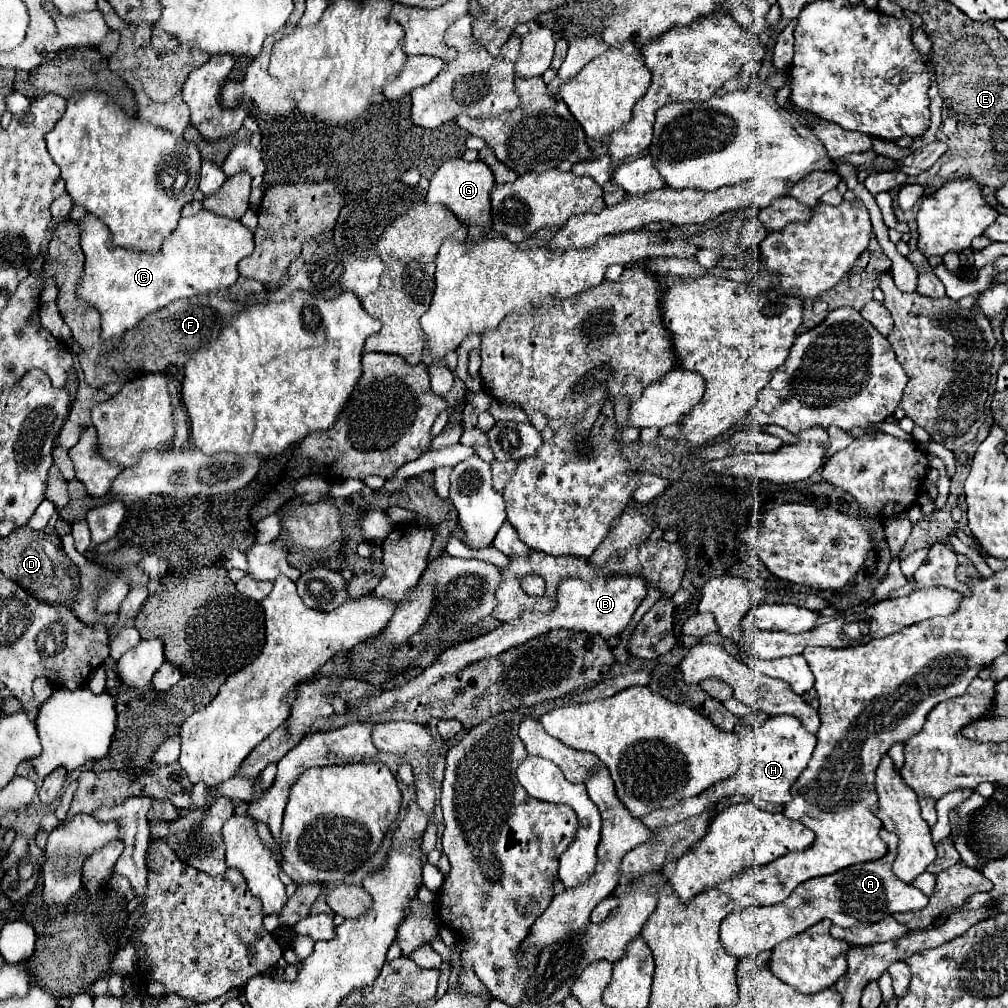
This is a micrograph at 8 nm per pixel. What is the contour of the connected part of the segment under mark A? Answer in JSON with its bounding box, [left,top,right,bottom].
[720,829,928,958]

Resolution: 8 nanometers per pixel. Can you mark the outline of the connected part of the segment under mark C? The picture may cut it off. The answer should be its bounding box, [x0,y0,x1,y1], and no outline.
[76,210,254,350]

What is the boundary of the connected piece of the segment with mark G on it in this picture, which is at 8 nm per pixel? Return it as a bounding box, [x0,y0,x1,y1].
[426,158,494,242]

